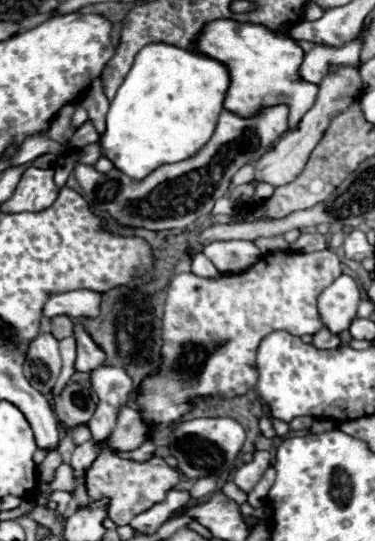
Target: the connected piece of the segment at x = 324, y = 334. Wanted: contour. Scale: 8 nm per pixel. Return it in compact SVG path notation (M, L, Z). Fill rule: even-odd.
M322 327L322 329L314 335L312 345L318 347L318 349L334 349L334 347L340 345L340 337L334 335L334 333L330 333L326 327Z

